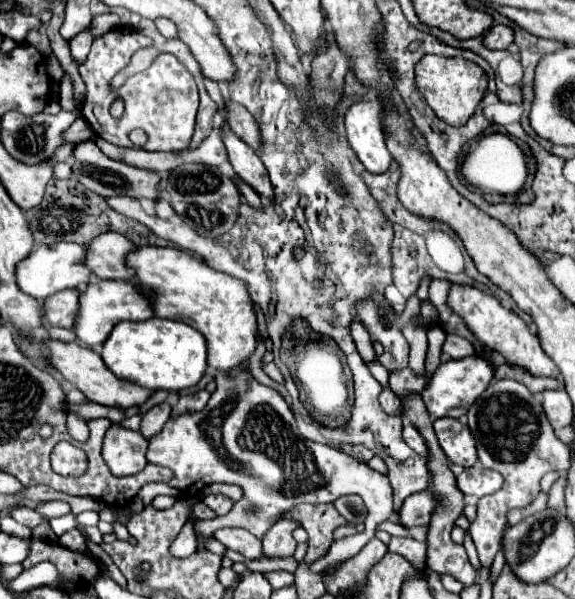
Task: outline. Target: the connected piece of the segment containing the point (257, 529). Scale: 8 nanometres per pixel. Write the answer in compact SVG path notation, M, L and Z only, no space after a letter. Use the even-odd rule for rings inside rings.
M246 369L218 373L216 383L218 387L202 411L172 417L162 433L152 437L146 459L168 467L174 475L168 483L146 483L138 493L144 505L150 505L156 495L187 499L210 483L238 485L244 495L234 503L232 515L212 519L212 529L200 533L208 537L222 527L242 527L262 539L286 511L300 503L334 503L342 495L356 493L364 499L368 509L363 532L335 541L324 557L310 565L310 570L321 572L358 554L374 537L376 525L394 513L388 477L372 471L368 465L336 447L302 437L298 433L296 417L286 401L274 389L260 385ZM248 505L256 505L260 513L248 513Z

